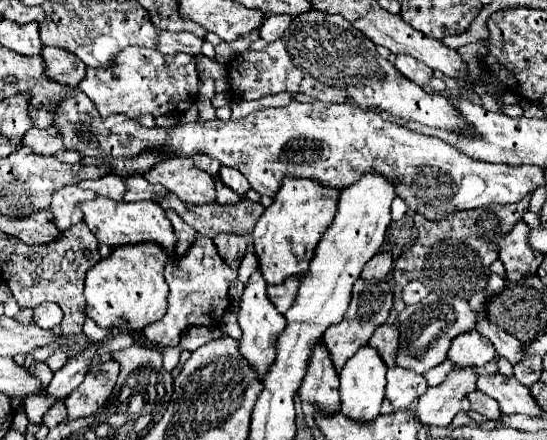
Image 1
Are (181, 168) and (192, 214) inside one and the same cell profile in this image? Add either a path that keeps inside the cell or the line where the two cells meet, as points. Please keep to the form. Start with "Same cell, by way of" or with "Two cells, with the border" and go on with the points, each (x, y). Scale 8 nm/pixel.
Two cells, with the border (172, 193), (175, 196), (178, 196), (182, 201), (184, 201), (184, 203), (190, 205), (211, 204), (212, 201), (216, 200)

